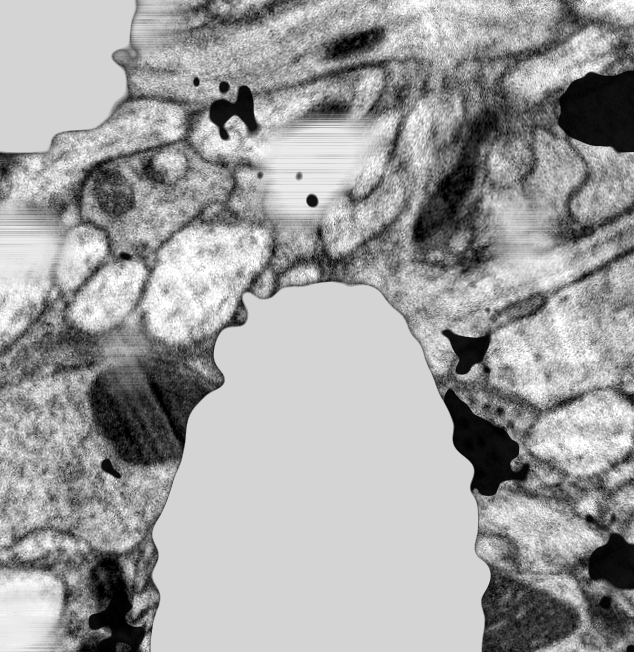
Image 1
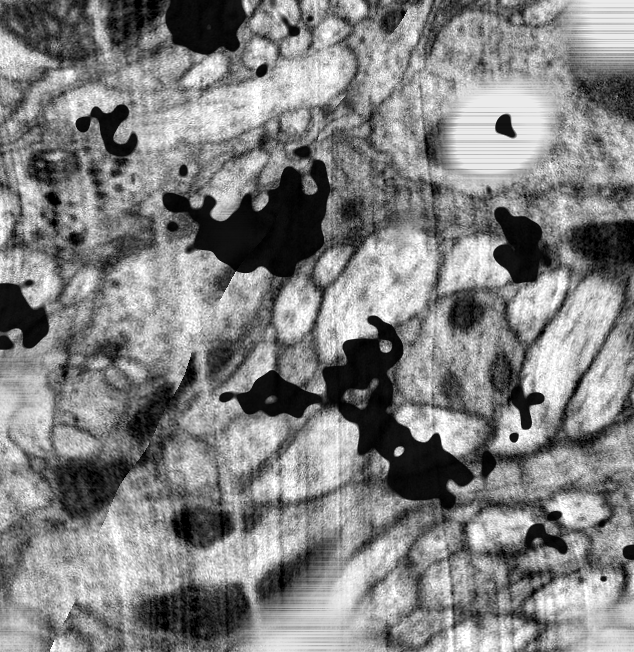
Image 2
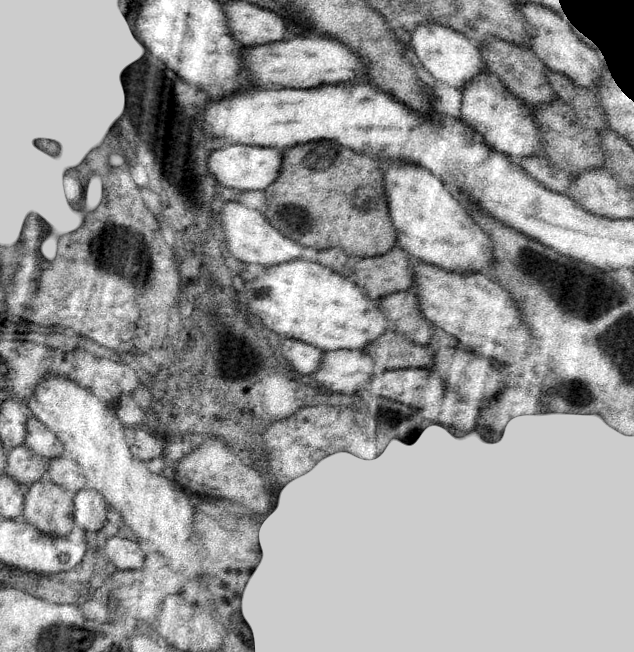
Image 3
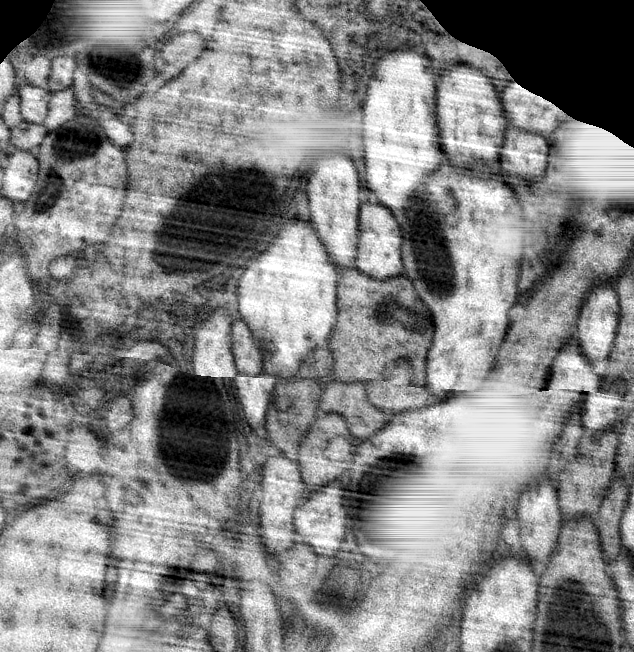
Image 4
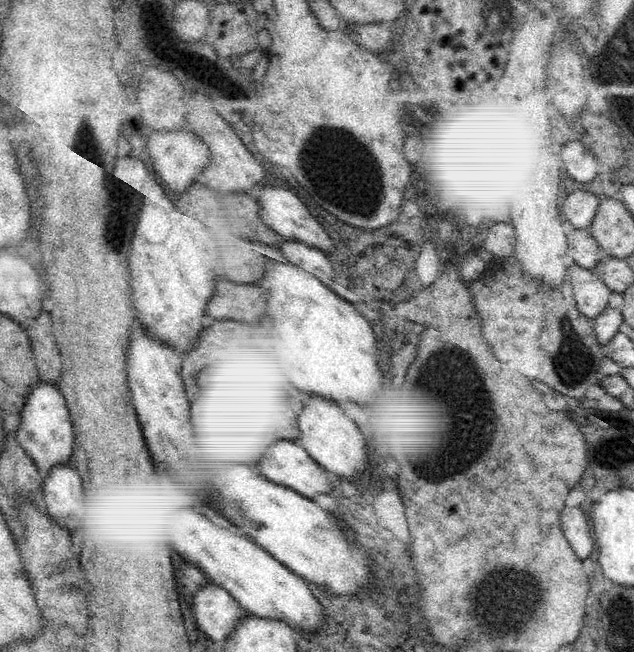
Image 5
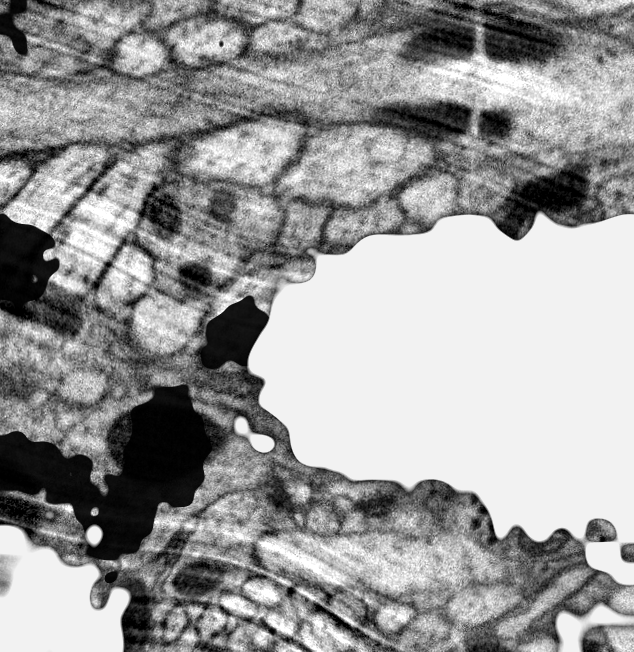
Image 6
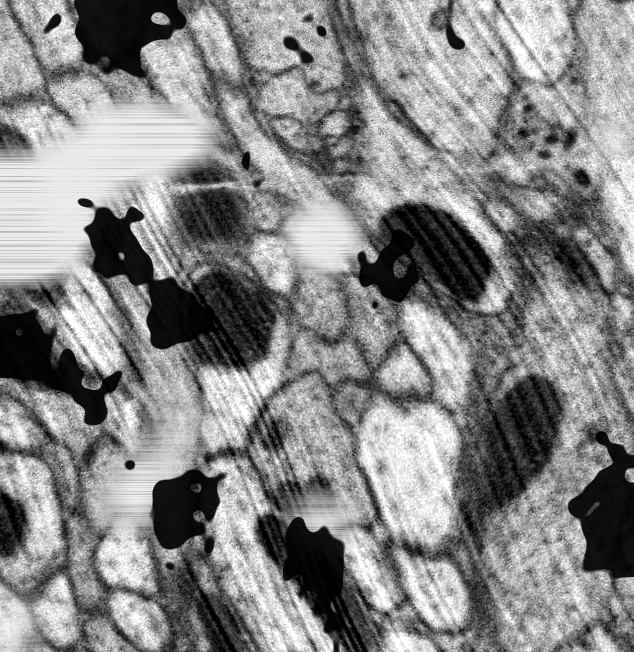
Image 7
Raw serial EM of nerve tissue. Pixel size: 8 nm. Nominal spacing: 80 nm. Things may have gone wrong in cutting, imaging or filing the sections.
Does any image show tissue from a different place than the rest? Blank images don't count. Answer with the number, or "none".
none

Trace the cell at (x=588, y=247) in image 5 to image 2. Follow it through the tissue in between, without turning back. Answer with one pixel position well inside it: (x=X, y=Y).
(x=298, y=42)

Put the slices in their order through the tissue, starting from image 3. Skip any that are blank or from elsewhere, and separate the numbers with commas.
3, 2, 6, 5, 1, 4, 7

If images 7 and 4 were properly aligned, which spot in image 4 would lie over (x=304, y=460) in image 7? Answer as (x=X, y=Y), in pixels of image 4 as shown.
(x=381, y=336)

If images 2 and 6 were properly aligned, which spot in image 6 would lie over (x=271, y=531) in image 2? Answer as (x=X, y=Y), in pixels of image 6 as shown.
(x=442, y=106)

